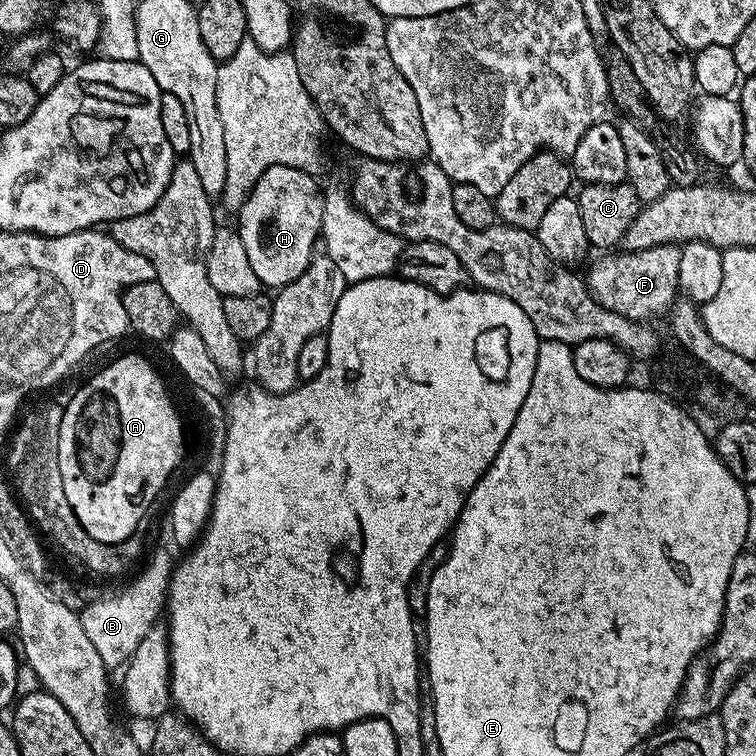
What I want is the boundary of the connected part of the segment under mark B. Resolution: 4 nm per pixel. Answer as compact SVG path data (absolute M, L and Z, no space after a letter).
M158 548L152 562L132 581L128 588L112 598L85 605L80 614L83 630L89 635L94 650L110 670L123 667L138 648L142 638L159 621L167 603L169 582L172 580L174 559L168 549Z

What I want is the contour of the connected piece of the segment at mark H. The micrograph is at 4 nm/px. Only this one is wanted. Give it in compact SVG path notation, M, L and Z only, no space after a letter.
M270 166L270 170L266 170L262 178L258 178L246 202L238 210L240 241L242 246L246 246L246 258L265 289L285 288L287 284L299 280L305 272L309 271L313 263L311 262L312 251L318 248L318 241L321 239L320 227L324 209L324 192L316 184L319 184L317 177L298 170L294 166Z

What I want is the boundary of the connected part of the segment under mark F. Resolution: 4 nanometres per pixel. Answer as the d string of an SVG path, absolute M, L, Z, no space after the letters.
M663 244L637 252L620 250L615 254L601 256L604 257L586 272L586 283L593 299L606 310L622 314L622 318L652 322L655 321L655 316L660 316L663 312L665 315L676 302L680 292L678 282L680 248L677 245Z

